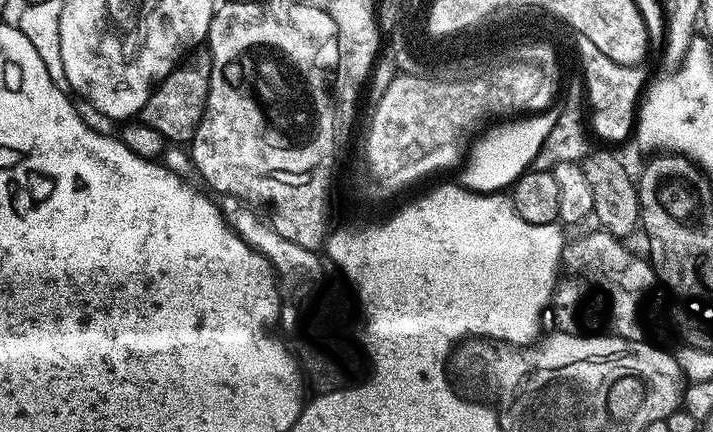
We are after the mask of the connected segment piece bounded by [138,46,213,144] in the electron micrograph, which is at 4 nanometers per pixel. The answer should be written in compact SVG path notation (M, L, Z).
M207 47L195 49L182 63L178 64L163 82L157 85L139 114L139 121L158 130L168 142L174 144L191 143L197 132L206 98L209 94L210 70L213 69L212 55Z

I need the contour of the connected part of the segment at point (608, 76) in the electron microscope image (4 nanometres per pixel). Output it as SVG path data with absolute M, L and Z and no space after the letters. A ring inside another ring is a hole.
M577 35L576 48L580 51L580 64L584 67L584 88L588 91L588 104L586 100L586 108L590 113L592 111L592 128L596 131L596 136L600 140L605 140L605 145L616 146L612 144L620 144L624 139L631 137L634 132L634 125L638 119L638 105L642 100L642 93L646 88L646 79L644 80L644 68L640 66L626 66L621 64L619 59L611 60L606 58L606 54L602 54L602 50L598 50L598 46L594 46L594 42L590 42L590 38Z

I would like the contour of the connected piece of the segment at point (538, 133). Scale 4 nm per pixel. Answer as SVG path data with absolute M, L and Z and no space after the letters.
M556 104L544 111L498 124L504 125L488 131L484 136L479 135L469 147L458 182L473 192L499 193L511 187L531 167L538 150L553 130L561 110L561 105Z

